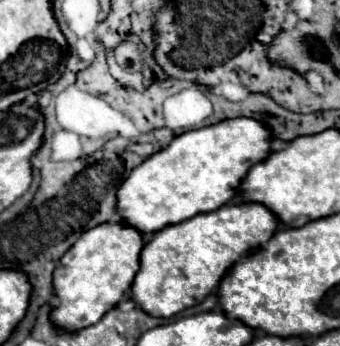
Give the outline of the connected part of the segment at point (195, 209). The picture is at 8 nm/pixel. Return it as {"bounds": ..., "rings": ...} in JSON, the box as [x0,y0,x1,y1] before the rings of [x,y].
{"bounds":[116,118,268,234],"rings":[[[234,118],[232,122],[184,132],[176,136],[168,148],[138,164],[120,184],[116,190],[120,222],[142,234],[152,234],[194,218],[200,212],[214,212],[236,196],[236,190],[250,166],[262,162],[268,152],[268,130],[264,130],[260,122],[252,122],[252,118]]]}

